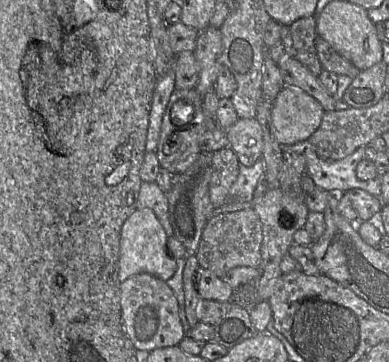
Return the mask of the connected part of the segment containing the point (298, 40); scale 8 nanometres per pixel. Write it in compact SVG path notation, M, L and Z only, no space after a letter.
M300 18L293 22L289 29L292 37L292 46L288 53L317 77L323 69L318 59L315 45L317 38L316 18Z

